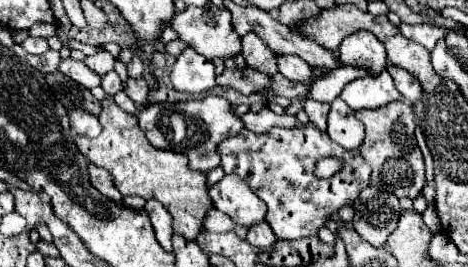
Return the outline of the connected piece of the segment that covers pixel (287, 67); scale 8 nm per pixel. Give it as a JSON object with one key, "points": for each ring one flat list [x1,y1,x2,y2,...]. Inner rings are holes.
{"points":[[279,55,277,57,277,67,279,67,279,73,285,75,289,81,305,83,305,85,309,85,313,81,313,69,299,57]]}

